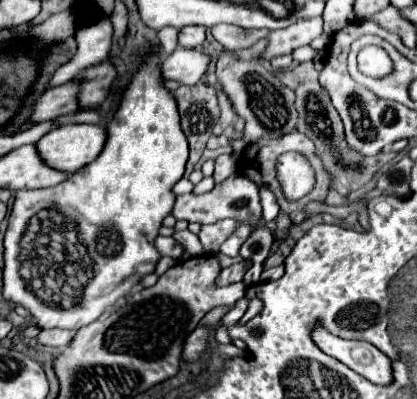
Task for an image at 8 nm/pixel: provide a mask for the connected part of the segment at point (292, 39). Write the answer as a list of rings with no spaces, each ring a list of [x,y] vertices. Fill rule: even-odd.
[[[309,17],[309,19],[299,19],[297,23],[271,31],[269,33],[269,47],[263,53],[265,59],[271,59],[275,55],[291,53],[297,47],[309,45],[313,39],[317,39],[323,33],[323,19],[321,17]]]

